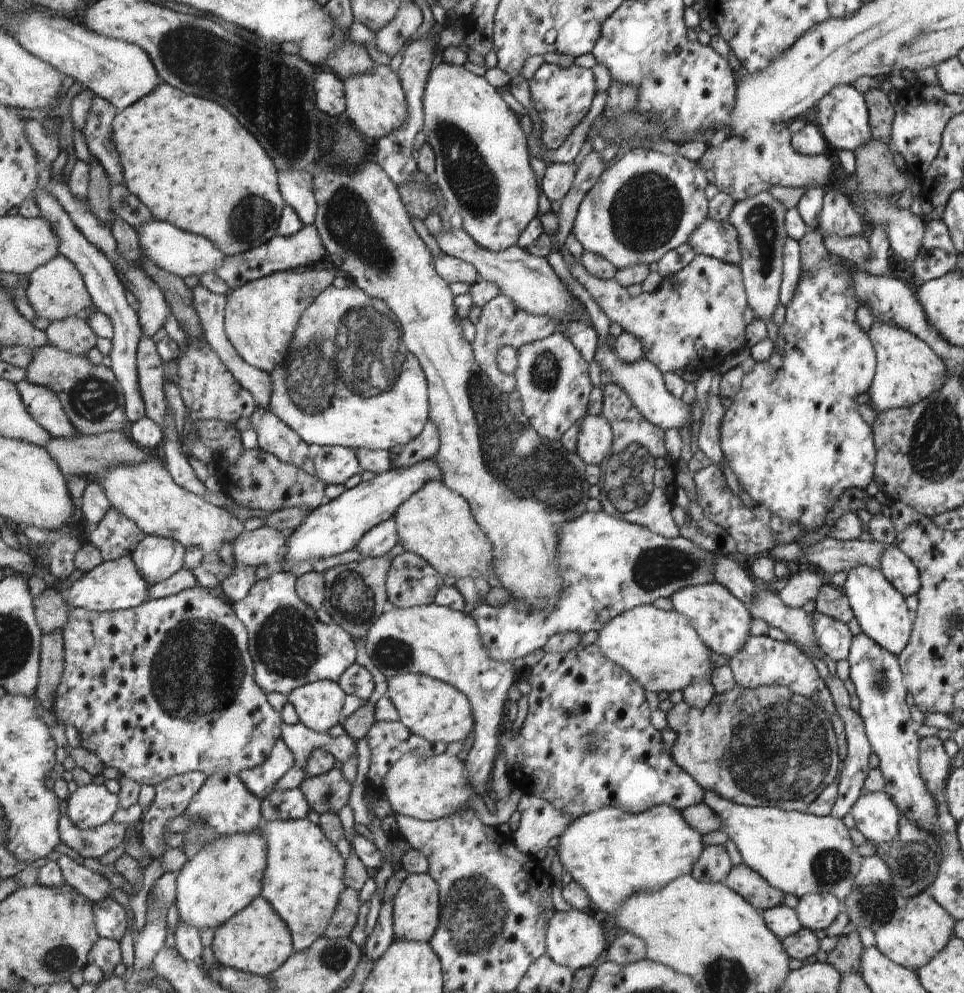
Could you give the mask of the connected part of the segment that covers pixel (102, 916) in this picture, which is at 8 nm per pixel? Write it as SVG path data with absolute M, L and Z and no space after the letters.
M111 897L97 903L95 908L97 929L101 936L122 942L130 928L131 911Z

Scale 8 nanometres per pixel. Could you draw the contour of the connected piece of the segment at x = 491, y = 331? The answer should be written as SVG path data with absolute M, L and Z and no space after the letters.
M502 294L496 295L489 300L481 310L478 322L476 322L476 334L473 345L474 358L481 366L481 369L488 375L488 378L497 386L502 393L510 394L515 389L515 376L505 375L497 367L497 354L504 345L514 346L518 349L526 343L531 343L556 331L558 321L546 315L531 315L521 308L516 308L512 301Z

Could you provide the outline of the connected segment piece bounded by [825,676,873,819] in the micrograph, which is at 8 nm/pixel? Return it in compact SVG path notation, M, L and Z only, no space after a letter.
M830 676L830 678L825 681L825 684L828 686L830 694L832 695L837 713L844 723L847 738L847 756L843 760L841 779L837 780L838 796L831 810L832 815L841 819L849 813L852 805L858 800L860 794L862 794L862 787L864 786L867 774L871 769L869 758L872 754L873 748L868 742L861 716L850 707L851 696L846 687L844 687L843 680Z

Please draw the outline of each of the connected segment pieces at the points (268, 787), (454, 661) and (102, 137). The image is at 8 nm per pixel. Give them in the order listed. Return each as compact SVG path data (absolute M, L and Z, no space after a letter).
M278 739L278 744L274 743L273 747L274 756L270 756L270 760L265 760L266 764L259 764L238 775L246 788L261 800L274 791L278 779L295 766L293 752L290 752L282 739Z
M436 601L431 605L420 605L407 609L399 609L394 606L387 607L385 614L369 628L365 647L374 666L388 679L396 675L418 673L428 675L436 680L446 681L460 692L465 693L472 705L475 722L473 728L474 744L472 744L466 758L466 764L469 768L469 783L474 794L484 795L486 784L488 784L488 774L494 766L496 754L499 754L500 739L498 738L498 732L500 732L500 722L502 722L502 716L504 716L504 702L508 698L510 686L514 684L514 666L512 666L512 663L490 658L480 629L477 627L477 621L473 617L464 614L463 611L458 612L452 610L452 608L440 606Z
M94 94L84 135L91 154L96 155L105 166L111 182L126 186L125 166L115 141L114 123L119 113L115 104Z

